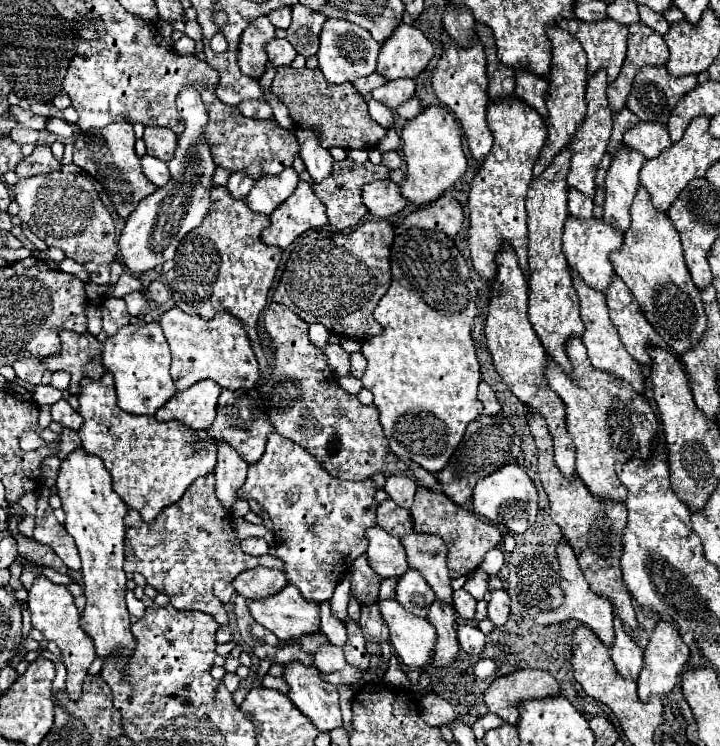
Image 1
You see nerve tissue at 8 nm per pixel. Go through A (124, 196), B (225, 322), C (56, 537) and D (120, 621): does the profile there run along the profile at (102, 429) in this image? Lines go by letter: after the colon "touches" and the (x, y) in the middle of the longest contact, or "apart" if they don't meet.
A: apart
B: apart
C: apart
D: touches (109, 473)

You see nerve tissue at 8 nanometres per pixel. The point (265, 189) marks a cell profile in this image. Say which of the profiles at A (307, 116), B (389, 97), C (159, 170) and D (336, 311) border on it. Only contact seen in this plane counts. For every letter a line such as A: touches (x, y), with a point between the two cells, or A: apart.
A: apart
B: apart
C: apart
D: apart

